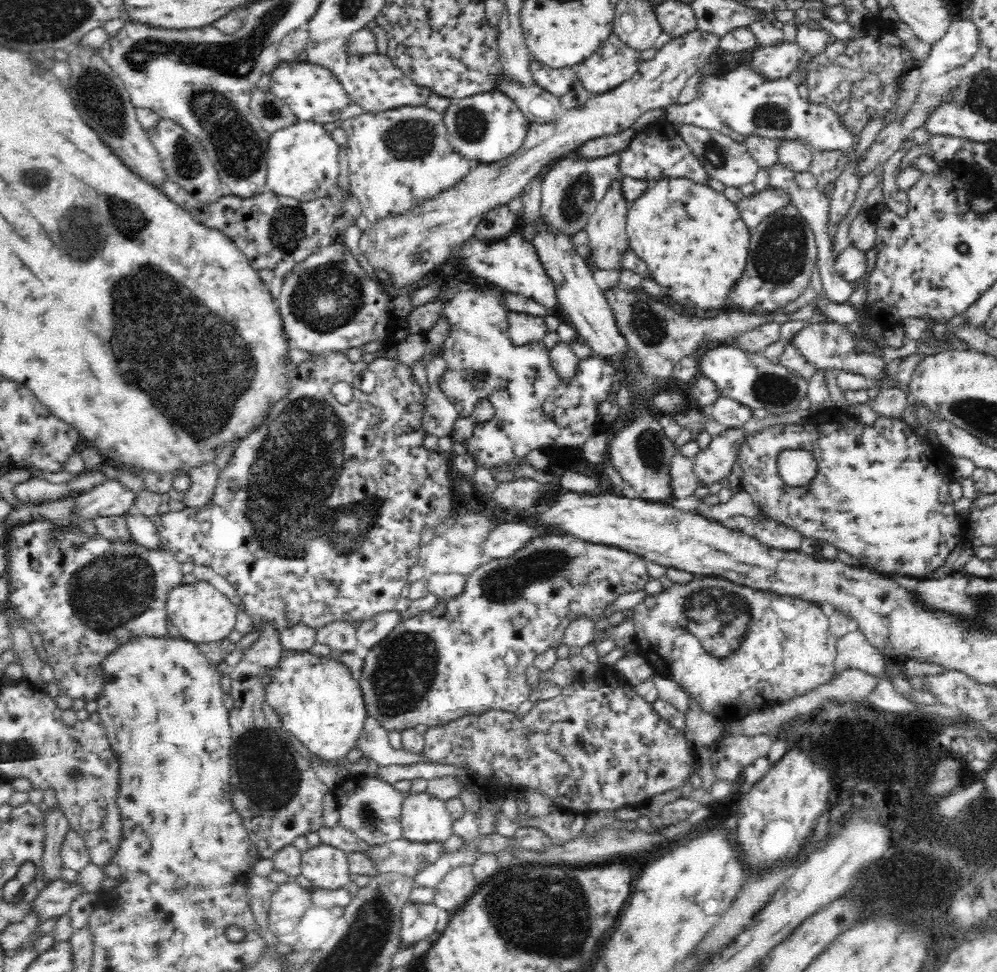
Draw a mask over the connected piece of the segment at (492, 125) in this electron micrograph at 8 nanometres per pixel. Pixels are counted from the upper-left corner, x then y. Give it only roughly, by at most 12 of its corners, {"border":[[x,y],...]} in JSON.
{"border":[[501,90],[450,99],[452,150],[486,165],[520,151],[530,122]]}

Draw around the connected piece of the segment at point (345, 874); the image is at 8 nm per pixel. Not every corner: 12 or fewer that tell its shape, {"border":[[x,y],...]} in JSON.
{"border":[[320,843],[302,851],[312,888],[350,890],[348,852]]}

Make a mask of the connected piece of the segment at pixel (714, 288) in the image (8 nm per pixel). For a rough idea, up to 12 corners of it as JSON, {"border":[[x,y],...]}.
{"border":[[663,176],[629,248],[667,296],[729,309],[749,230],[734,195]]}

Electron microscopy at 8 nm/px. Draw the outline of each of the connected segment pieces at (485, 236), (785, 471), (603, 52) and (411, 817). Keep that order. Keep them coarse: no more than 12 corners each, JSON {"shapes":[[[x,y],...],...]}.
{"shapes":[[[508,205],[488,209],[476,225],[482,241],[519,228]],[[786,449],[777,458],[790,486],[806,486],[817,464],[807,450]],[[612,33],[574,67],[593,95],[632,79],[644,54]],[[428,791],[406,792],[403,847],[454,839],[445,802]]]}

